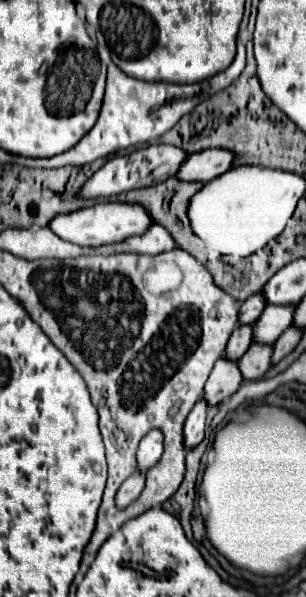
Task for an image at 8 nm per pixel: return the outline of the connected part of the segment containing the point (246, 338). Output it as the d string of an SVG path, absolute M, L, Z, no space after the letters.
M238 326L226 344L224 358L232 362L240 360L240 356L250 348L250 344L252 344L252 326Z

